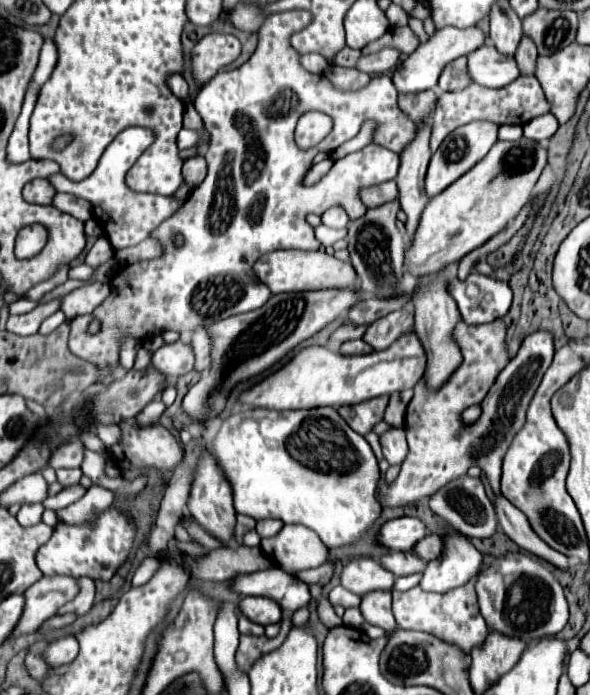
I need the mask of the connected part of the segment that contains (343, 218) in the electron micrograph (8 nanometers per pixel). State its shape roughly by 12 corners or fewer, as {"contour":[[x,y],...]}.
{"contour":[[329,208],[321,222],[329,228],[347,228],[349,216],[341,208]]}

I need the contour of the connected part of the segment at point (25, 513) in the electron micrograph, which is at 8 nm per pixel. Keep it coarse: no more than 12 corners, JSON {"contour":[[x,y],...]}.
{"contour":[[23,504],[17,512],[21,526],[37,526],[43,516],[41,504]]}

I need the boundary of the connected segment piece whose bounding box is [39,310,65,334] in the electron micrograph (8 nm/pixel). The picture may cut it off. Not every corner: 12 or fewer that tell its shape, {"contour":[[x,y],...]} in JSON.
{"contour":[[59,310],[45,318],[39,334],[53,332],[65,320],[65,314]]}

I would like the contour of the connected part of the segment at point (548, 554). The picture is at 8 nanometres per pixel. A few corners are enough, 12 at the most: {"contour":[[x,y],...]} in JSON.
{"contour":[[495,494],[499,528],[521,548],[567,568],[569,560],[549,548],[503,494]]}

